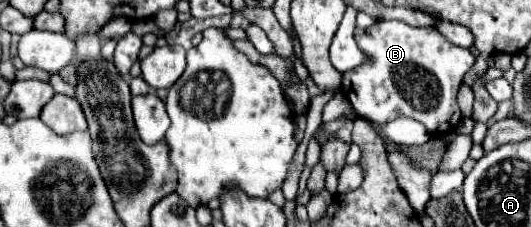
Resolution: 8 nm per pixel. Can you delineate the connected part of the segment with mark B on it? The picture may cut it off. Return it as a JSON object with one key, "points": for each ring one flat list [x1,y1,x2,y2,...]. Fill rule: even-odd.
{"points":[[376,21,368,29,358,29,356,43,368,59,344,73,342,93,346,99,350,97,360,117,386,123,404,115,424,123,428,133,456,129,462,119,456,97,462,77,474,63,474,55,468,49,448,43,434,27,418,29,402,21]]}

